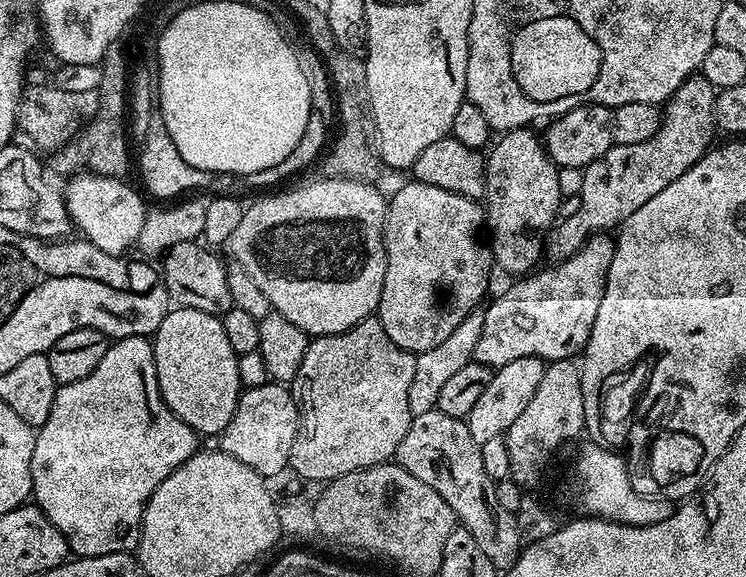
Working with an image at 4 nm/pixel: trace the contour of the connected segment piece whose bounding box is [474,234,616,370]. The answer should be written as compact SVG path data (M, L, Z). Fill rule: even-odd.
M611 235L589 236L581 248L570 254L570 258L557 260L548 266L552 268L541 267L512 282L516 284L510 285L492 305L484 308L482 338L478 338L475 363L485 364L495 370L506 366L506 362L514 362L514 358L538 358L551 362L579 357L590 338L590 330L594 330L594 317L602 303L602 294L606 290L606 278L610 274L610 262L614 262L615 249L616 241Z

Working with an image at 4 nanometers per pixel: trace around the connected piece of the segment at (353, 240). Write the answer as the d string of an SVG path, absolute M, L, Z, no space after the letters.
M340 176L319 178L300 184L277 196L264 196L245 207L242 222L230 241L231 259L254 280L266 296L271 311L294 322L309 337L344 332L369 319L379 309L384 261L384 213L386 196L363 180L343 180Z

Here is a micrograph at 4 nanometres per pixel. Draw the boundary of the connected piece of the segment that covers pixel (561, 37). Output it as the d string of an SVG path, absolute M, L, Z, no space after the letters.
M552 18L552 20L544 20L528 26L516 38L514 56L508 56L508 44L506 44L506 58L508 58L508 72L512 76L512 82L516 84L524 100L528 100L534 106L564 104L564 112L566 112L566 100L582 98L588 92L592 92L594 86L598 84L598 50L590 42L584 26L570 18Z

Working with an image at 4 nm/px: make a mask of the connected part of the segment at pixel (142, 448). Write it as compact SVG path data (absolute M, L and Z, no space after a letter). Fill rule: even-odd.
M125 336L109 343L102 362L86 378L57 387L50 418L36 432L31 499L54 522L77 557L135 553L148 499L182 462L196 455L196 440L198 433L174 415L162 398L152 340Z

